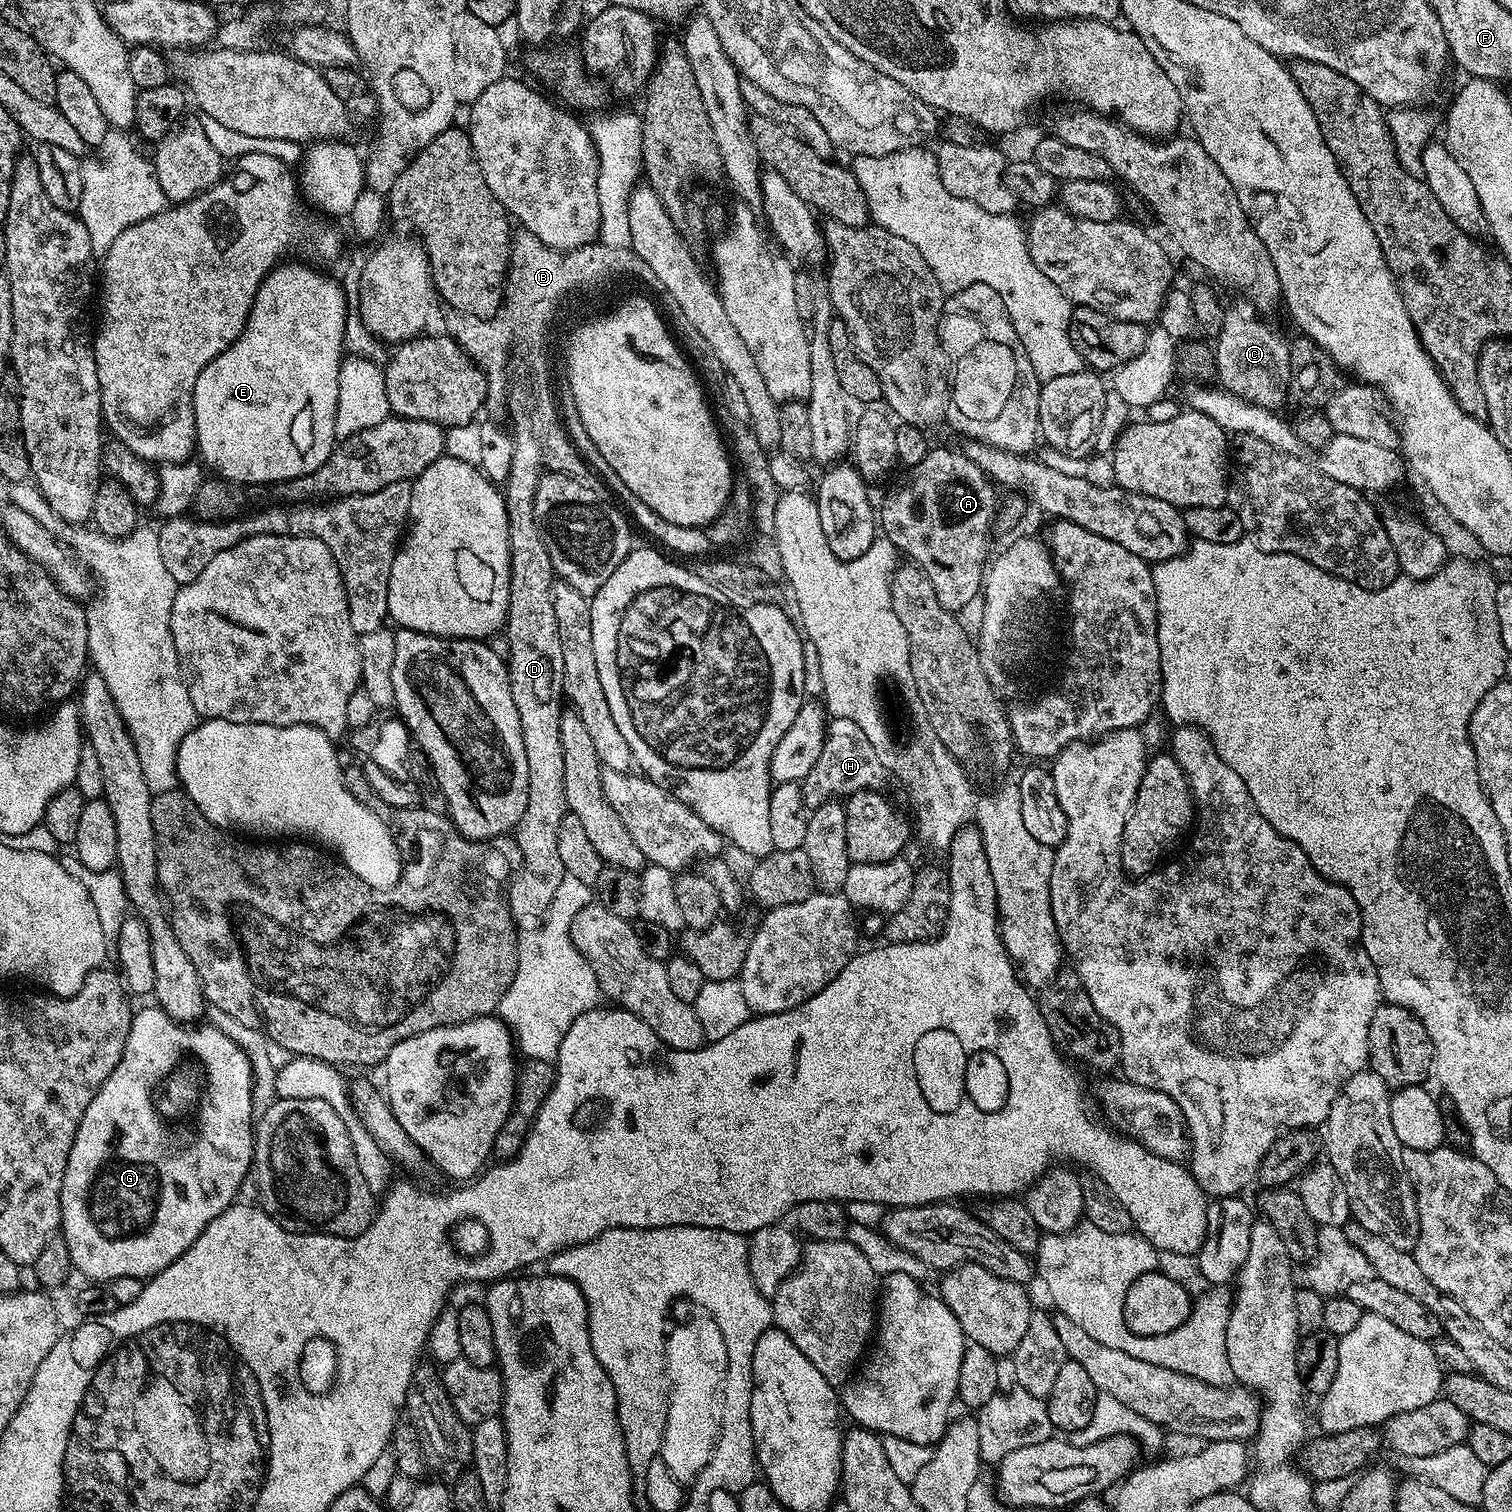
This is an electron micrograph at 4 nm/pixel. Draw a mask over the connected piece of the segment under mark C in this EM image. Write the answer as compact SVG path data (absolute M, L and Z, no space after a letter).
M1251 302L1228 304L1224 309L1224 321L1221 333L1214 339L1216 349L1216 380L1219 387L1230 394L1271 410L1283 409L1288 400L1288 383L1290 382L1290 340L1284 337L1272 324L1267 324L1265 317L1256 311Z

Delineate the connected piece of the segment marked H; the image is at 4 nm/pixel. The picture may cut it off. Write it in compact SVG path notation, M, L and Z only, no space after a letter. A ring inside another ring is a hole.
M832 718L827 721L827 732L822 752L814 763L814 768L802 781L804 807L811 810L822 806L828 800L847 798L856 792L880 790L885 786L886 773L878 753L866 734L850 718Z

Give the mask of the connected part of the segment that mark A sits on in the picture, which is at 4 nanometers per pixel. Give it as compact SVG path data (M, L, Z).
M933 447L918 462L918 466L907 469L903 473L904 481L897 488L888 492L884 505L878 508L878 524L883 535L890 538L897 553L911 558L930 578L934 585L934 594L938 602L950 613L960 614L960 611L981 595L986 575L986 565L989 563L988 543L992 540L992 524L998 520L998 500L996 504L997 485L989 480L988 475L970 458L966 458L963 451L952 448Z

